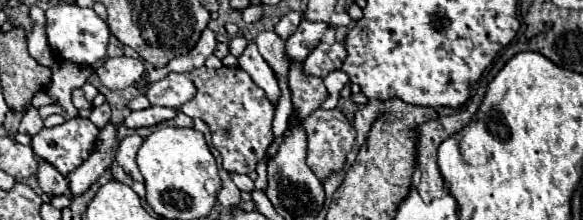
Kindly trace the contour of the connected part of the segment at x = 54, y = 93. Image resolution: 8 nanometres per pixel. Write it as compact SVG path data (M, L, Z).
M58 59L52 63L52 71L54 71L52 81L50 81L50 87L46 89L46 93L50 97L56 97L58 105L62 105L66 109L68 117L80 117L78 109L70 101L70 93L72 93L72 89L84 85L86 79L94 73L94 69L80 65L80 63L66 63L66 61Z

